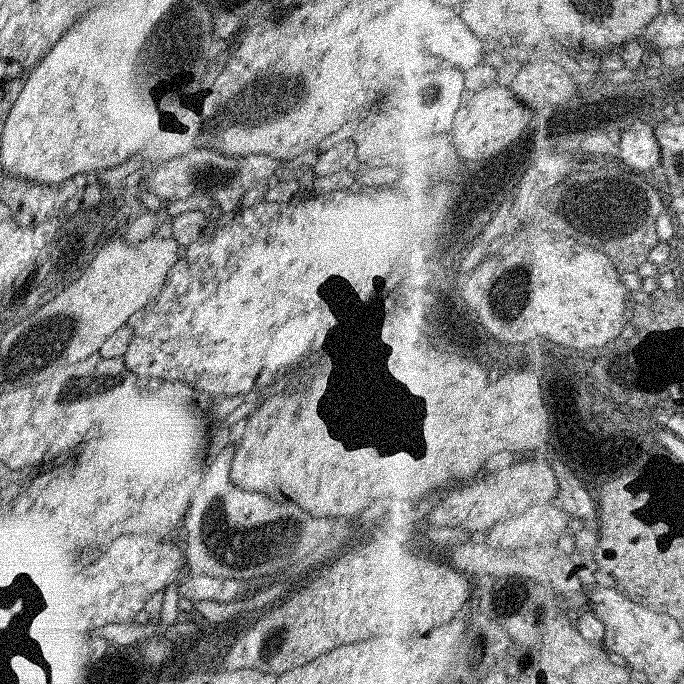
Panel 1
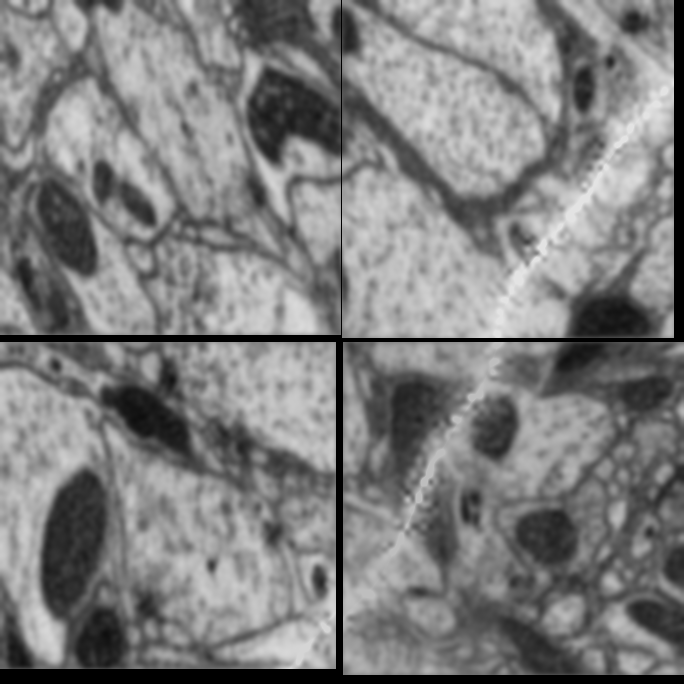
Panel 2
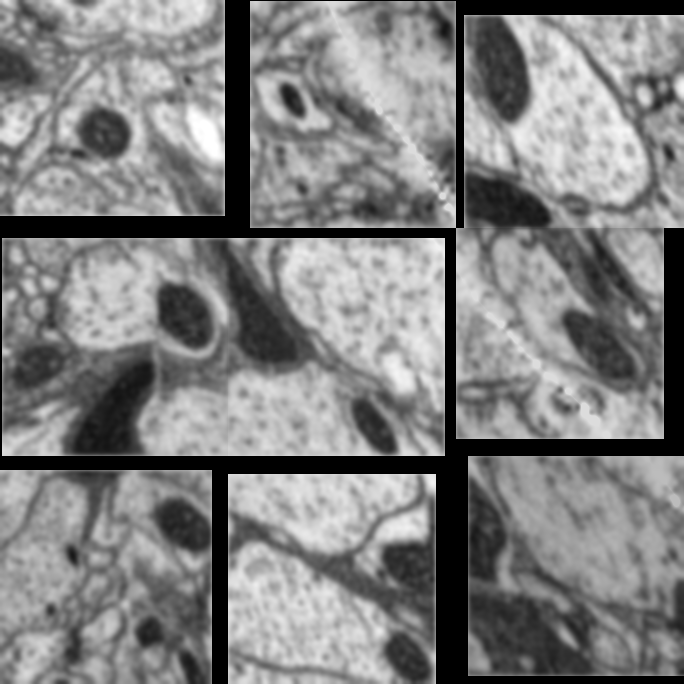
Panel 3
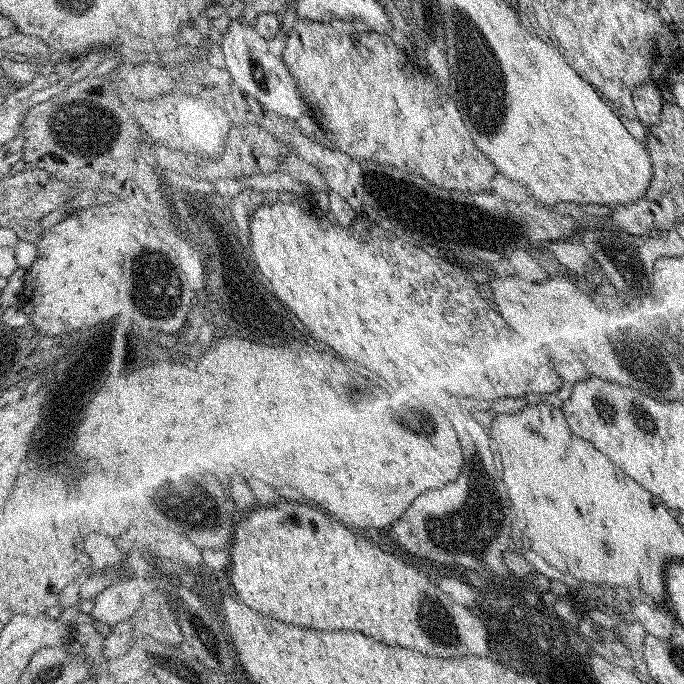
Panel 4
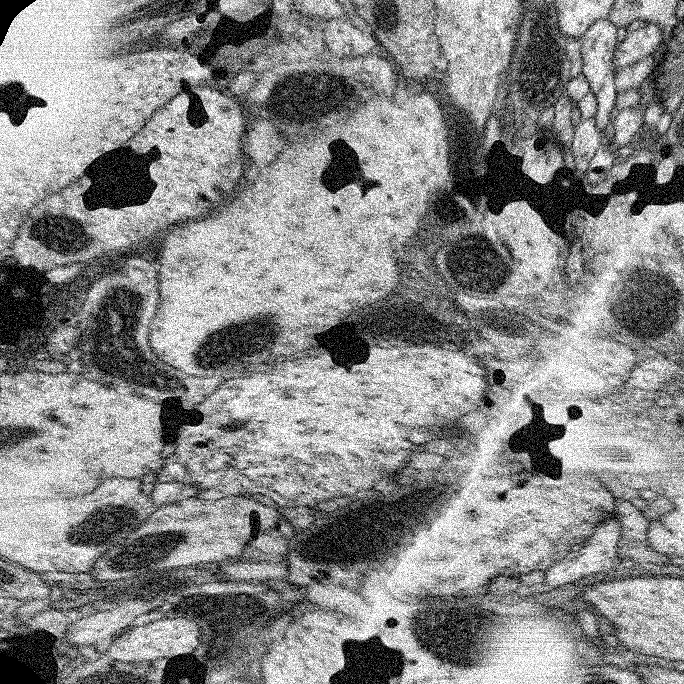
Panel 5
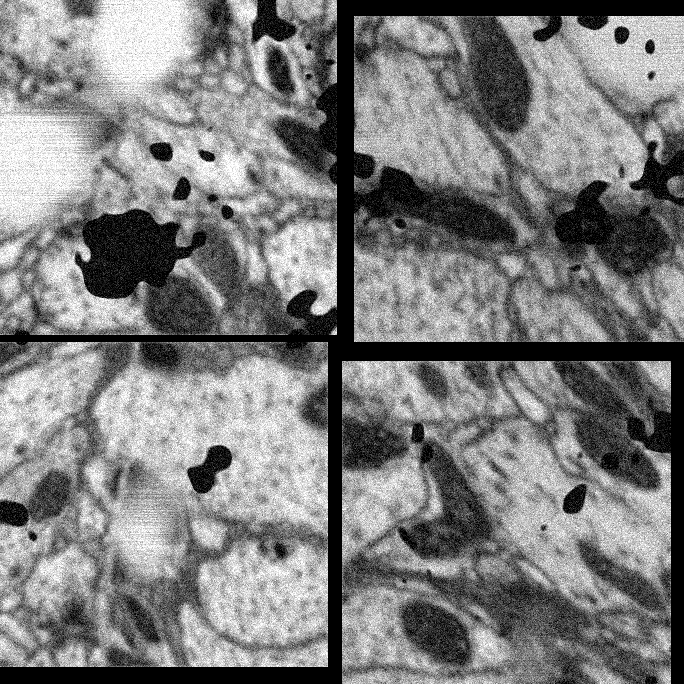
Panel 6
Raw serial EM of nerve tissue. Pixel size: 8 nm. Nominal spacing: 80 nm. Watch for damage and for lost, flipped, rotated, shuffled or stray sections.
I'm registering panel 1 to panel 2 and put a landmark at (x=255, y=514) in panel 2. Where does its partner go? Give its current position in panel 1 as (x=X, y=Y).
(x=341, y=123)

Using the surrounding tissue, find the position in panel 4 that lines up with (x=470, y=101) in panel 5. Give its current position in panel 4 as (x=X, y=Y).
(x=40, y=408)

